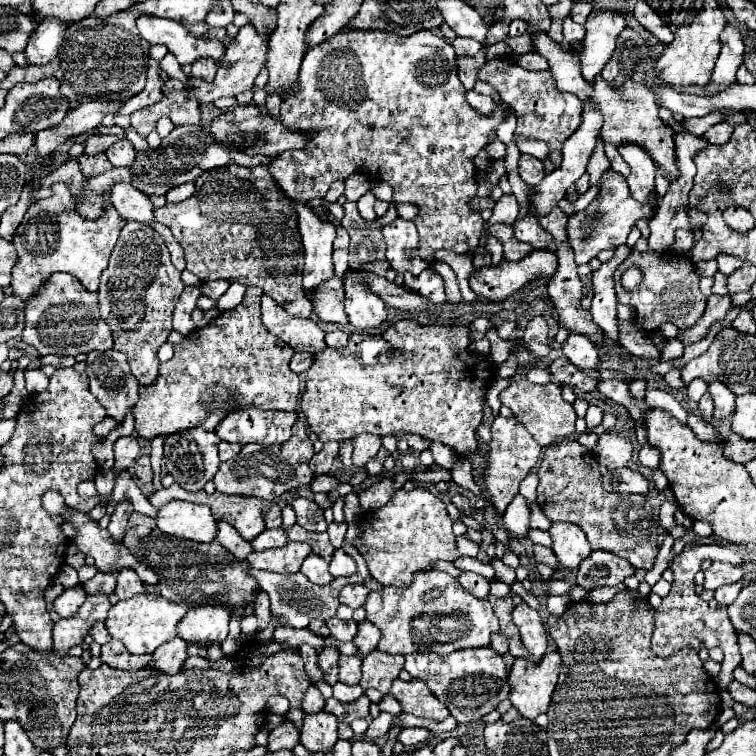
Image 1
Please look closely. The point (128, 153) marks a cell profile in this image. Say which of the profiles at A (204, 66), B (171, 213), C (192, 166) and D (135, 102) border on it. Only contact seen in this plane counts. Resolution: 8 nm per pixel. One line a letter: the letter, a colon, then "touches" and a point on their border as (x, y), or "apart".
A: apart
B: apart
C: touches (133, 160)
D: apart

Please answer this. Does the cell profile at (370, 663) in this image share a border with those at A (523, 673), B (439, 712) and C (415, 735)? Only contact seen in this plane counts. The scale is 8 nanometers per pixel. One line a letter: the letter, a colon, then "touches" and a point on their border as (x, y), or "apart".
A: apart
B: touches (392, 684)
C: apart

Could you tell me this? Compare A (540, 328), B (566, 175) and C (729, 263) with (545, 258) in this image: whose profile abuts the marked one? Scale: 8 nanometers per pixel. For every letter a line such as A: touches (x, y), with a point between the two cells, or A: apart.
A: apart
B: apart
C: apart

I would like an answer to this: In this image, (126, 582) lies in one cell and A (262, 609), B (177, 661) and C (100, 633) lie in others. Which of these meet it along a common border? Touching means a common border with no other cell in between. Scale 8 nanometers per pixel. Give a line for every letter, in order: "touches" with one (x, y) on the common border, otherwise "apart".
A: apart
B: apart
C: apart

